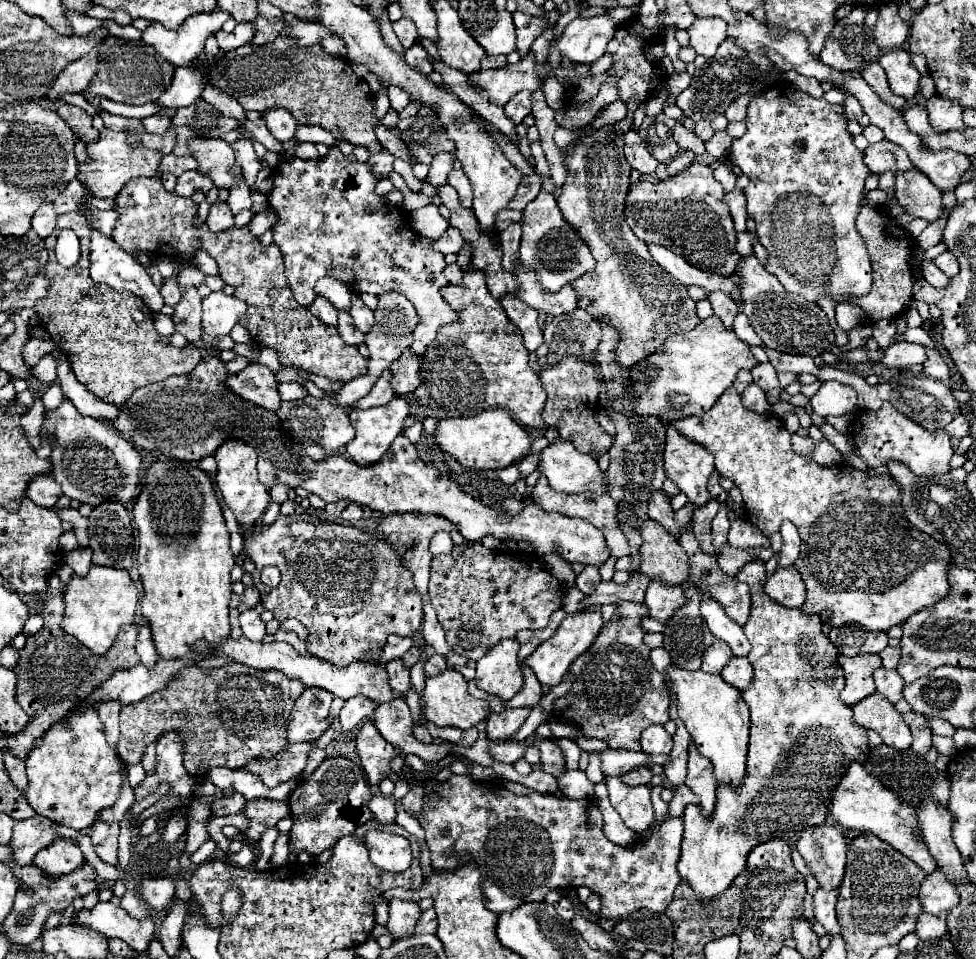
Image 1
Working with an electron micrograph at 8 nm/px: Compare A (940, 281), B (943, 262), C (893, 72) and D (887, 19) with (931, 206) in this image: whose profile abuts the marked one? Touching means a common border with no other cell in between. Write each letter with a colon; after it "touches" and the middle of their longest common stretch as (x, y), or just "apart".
A: apart
B: apart
C: apart
D: apart

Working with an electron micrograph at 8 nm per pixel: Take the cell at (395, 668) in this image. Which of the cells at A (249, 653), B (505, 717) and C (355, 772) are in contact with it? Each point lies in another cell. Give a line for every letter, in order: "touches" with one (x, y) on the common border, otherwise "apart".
A: touches (389, 682)
B: apart
C: apart

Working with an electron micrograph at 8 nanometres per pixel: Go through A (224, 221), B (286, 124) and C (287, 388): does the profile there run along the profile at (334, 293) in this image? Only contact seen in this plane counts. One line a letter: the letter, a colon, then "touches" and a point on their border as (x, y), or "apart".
A: apart
B: apart
C: apart

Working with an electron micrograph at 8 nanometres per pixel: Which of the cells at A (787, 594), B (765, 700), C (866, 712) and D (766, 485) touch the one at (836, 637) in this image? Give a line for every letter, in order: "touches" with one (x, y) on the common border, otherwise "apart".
A: apart
B: touches (833, 644)
C: apart
D: touches (861, 625)

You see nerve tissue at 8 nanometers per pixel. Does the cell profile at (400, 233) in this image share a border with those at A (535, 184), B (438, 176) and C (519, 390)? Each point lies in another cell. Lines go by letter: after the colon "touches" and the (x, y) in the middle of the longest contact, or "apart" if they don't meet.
A: apart
B: apart
C: touches (449, 303)

